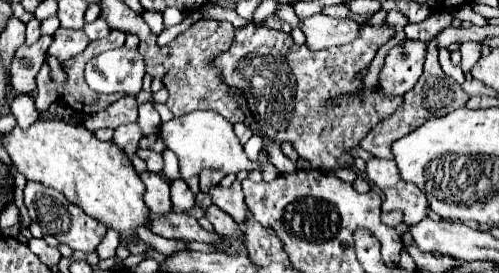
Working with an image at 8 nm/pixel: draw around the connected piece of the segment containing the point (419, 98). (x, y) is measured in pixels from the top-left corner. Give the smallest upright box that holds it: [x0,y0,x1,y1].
[360,39,470,159]

